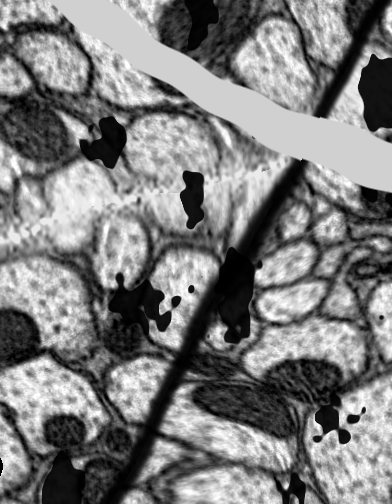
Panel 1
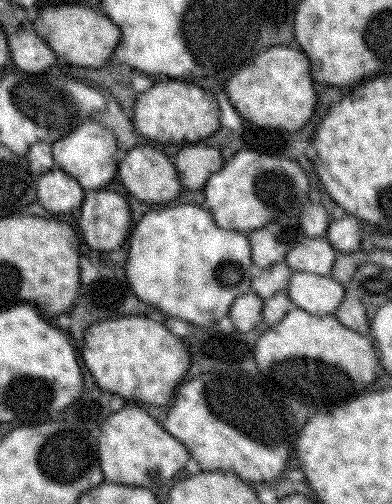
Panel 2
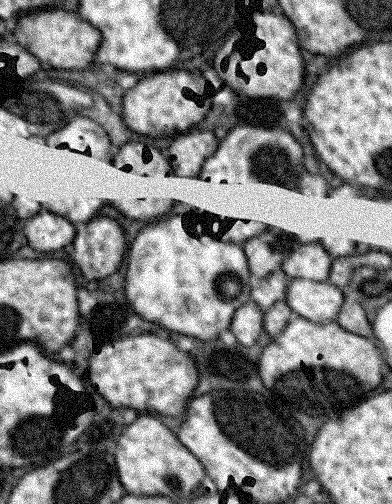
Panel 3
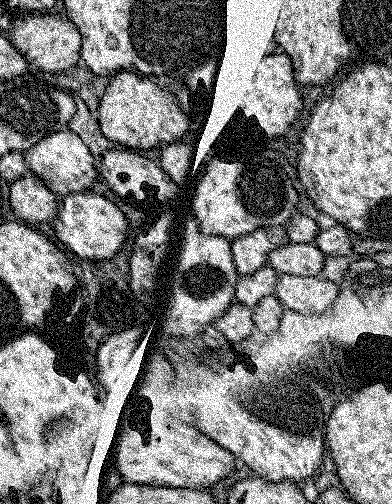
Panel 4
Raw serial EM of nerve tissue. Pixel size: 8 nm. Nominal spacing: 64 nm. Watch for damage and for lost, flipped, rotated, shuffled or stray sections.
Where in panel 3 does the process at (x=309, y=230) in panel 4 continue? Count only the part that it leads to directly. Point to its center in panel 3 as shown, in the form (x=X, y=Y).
(x=313, y=188)

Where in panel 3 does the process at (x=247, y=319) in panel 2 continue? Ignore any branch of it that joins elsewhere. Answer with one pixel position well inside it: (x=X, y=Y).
(x=247, y=325)

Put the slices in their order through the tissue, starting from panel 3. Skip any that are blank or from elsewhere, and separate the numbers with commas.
3, 2, 1, 4

